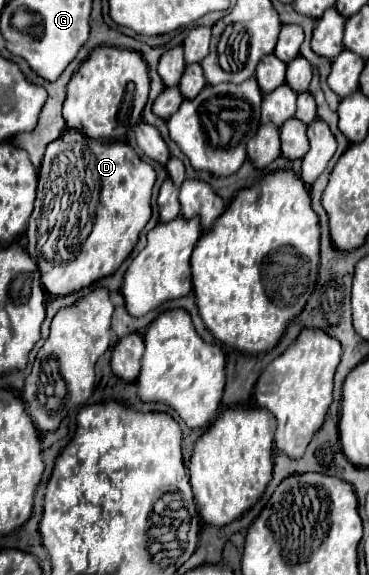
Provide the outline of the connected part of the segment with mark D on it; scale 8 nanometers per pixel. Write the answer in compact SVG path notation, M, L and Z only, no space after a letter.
M67 129L59 139L47 145L39 169L35 209L27 229L27 253L37 261L41 283L51 295L69 295L89 287L93 281L111 275L127 259L137 243L141 229L151 217L149 203L153 185L153 167L143 163L135 149L125 141L95 141L75 129Z

